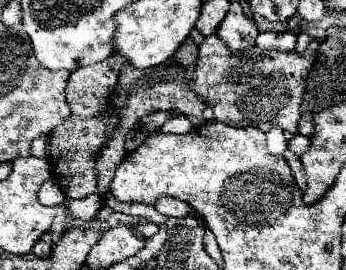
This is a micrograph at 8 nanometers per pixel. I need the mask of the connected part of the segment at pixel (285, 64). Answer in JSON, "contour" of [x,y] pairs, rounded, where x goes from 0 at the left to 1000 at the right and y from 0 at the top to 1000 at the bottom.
{"contour":[[[624,130],[595,137],[578,167],[566,263],[549,300],[549,322],[618,396],[618,441],[676,470],[740,470],[757,493],[775,493],[786,470],[809,470],[861,493],[867,396],[884,337],[884,285],[902,263],[913,226],[919,159],[902,152],[873,204],[855,196],[751,196],[751,181],[728,174],[705,196],[659,196],[636,167]]]}

